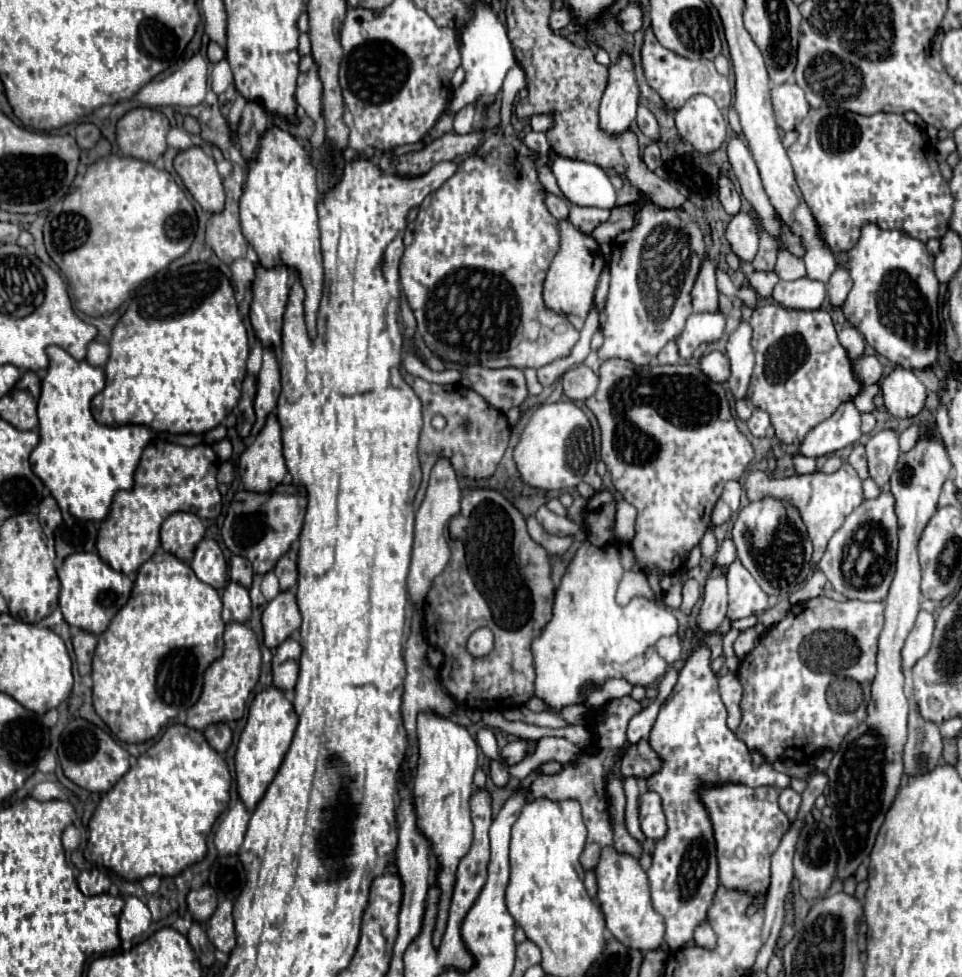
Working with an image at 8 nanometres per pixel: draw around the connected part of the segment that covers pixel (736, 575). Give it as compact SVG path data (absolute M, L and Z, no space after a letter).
M734 561L732 567L728 567L728 615L720 633L724 635L730 629L730 619L760 615L766 607L768 595L760 589L750 571L740 561Z

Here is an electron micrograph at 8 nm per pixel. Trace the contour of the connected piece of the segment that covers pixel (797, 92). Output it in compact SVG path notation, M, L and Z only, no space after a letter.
M782 83L772 89L772 107L780 129L794 129L808 113L808 101L804 91L796 83Z

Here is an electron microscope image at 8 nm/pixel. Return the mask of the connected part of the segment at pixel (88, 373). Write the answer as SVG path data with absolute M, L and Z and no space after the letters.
M50 345L46 353L48 353L50 365L48 365L46 377L42 379L42 391L38 399L40 443L34 447L30 455L30 465L32 465L32 471L50 489L60 509L66 509L74 517L84 521L102 521L110 511L114 493L120 489L132 489L136 465L140 461L144 447L150 443L152 435L146 427L140 427L140 425L120 425L120 427L98 425L90 413L90 401L96 393L104 389L104 381L106 381L104 371L100 367L88 365L86 361L74 359L72 355L68 355L64 349L56 345Z

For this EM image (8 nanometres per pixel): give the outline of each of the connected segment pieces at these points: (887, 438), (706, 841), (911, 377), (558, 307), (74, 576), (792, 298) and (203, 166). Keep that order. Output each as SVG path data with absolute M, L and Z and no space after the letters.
M884 429L866 443L866 455L868 455L868 467L870 467L870 477L882 487L894 467L896 459L900 455L900 435L894 429Z
M688 625L684 627L684 637L692 639L692 649L678 675L676 687L660 707L658 719L650 731L650 745L664 759L664 767L646 783L648 789L662 797L668 819L668 833L664 839L656 841L648 879L652 889L652 905L664 917L664 941L672 951L680 951L688 941L694 939L694 931L706 921L718 889L712 823L694 789L700 783L716 785L724 781L736 781L748 787L790 787L790 777L774 771L770 763L762 763L758 769L752 767L748 747L726 727L726 707L718 693L718 677L710 669L708 645L702 639L696 639L695 629Z
M904 367L892 369L880 383L886 409L894 417L912 417L918 415L926 401L926 389L922 381Z
M562 219L558 221L558 231L560 231L560 249L554 255L546 281L544 281L544 303L552 311L562 311L562 313L574 313L580 317L586 317L592 309L594 303L594 289L598 283L598 277L604 269L604 259L600 253L600 245L592 235L582 233L570 221Z
M76 553L68 555L58 569L60 579L60 609L68 625L78 627L82 631L100 635L116 611L128 601L132 593L132 581L126 573L114 571L104 563L96 553Z
M808 277L796 281L778 281L772 299L788 309L820 309L826 297L826 285Z
M190 147L176 155L174 169L204 211L218 213L224 209L222 177L210 155L206 155L200 147Z

